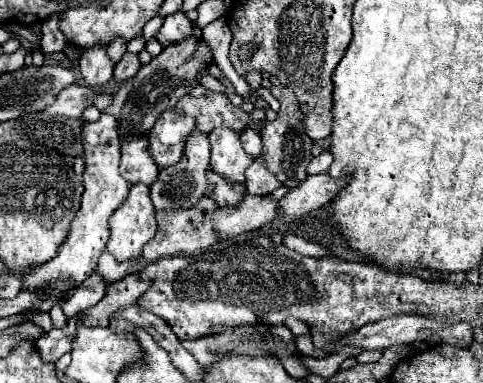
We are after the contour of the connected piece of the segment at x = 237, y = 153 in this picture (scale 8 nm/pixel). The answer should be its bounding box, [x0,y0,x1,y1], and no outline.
[209,128,253,184]

